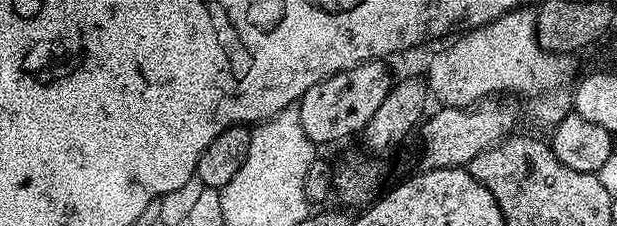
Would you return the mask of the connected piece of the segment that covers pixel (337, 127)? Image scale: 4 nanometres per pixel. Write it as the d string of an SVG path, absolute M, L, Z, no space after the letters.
M378 59L365 61L362 65L357 65L351 69L342 69L336 75L321 81L316 87L308 87L308 91L303 95L300 104L297 106L300 115L300 127L304 127L304 135L313 141L315 146L330 145L333 141L342 141L345 137L361 134L367 123L376 115L380 103L384 103L384 95L388 95L392 88L392 76L385 69L383 62Z

